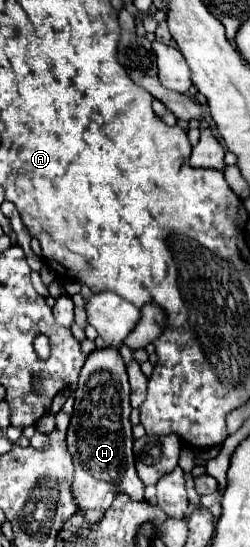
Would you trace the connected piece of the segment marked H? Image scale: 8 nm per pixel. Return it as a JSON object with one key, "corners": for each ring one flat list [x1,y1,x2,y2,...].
{"corners":[[103,347,89,353,79,373,79,381,75,385,73,397,75,397,75,411,67,431,67,447,75,463,75,483,71,491,75,495,79,511,85,513,89,521,97,521,109,509,117,493,127,493,131,499,141,501,145,491,143,481,139,481,135,473,135,461,133,461,133,435,131,435,131,421,129,421,131,405,129,405,129,383,127,383,125,363,115,347]]}

